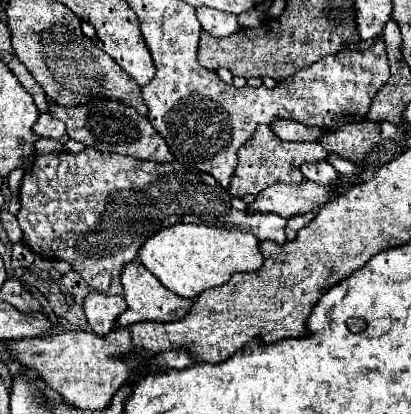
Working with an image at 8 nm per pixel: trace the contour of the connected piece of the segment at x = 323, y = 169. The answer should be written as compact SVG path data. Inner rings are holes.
M319 162L319 164L303 164L301 166L301 172L305 176L305 180L311 180L311 182L317 182L321 186L329 186L329 188L335 188L339 182L339 174L337 170L327 164L327 162Z

